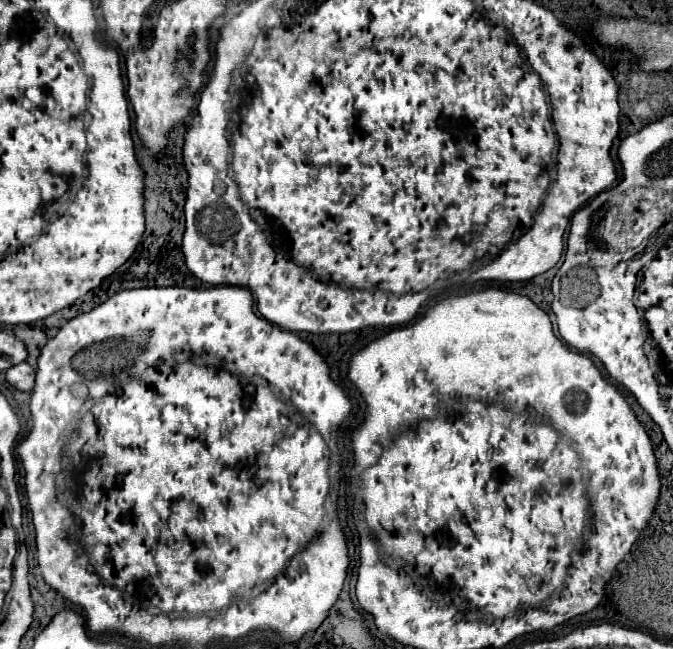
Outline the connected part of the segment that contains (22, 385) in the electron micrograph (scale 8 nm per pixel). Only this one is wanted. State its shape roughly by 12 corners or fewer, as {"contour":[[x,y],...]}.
{"contour":[[23,362],[7,372],[7,382],[33,390],[35,370]]}

